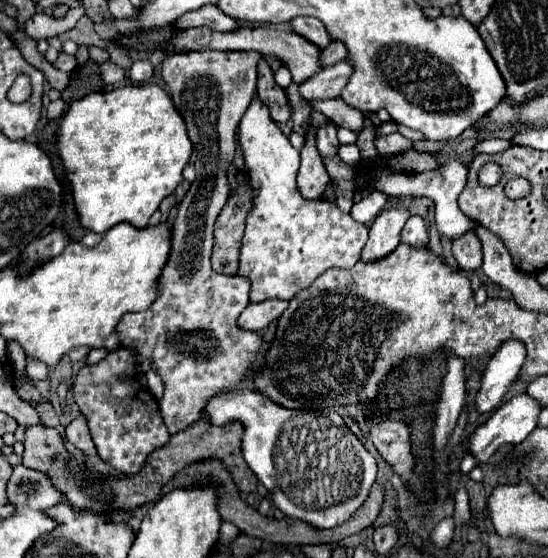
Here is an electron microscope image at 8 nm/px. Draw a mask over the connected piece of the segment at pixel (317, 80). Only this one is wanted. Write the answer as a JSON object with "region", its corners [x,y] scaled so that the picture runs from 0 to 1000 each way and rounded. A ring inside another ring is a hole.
{"region":[[[620,108],[609,118],[591,122],[584,133],[573,133],[555,151],[547,151],[547,168],[555,179],[595,179],[613,176],[635,151],[646,118],[635,108]]]}

